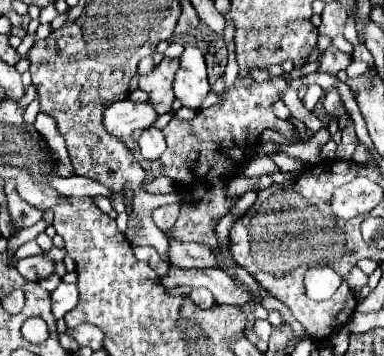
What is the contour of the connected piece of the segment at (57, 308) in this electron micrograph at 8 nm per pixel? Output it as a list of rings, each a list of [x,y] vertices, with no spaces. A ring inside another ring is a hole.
[[[64,284],[52,292],[52,314],[54,318],[64,318],[66,312],[70,312],[78,304],[78,288],[76,284]]]

